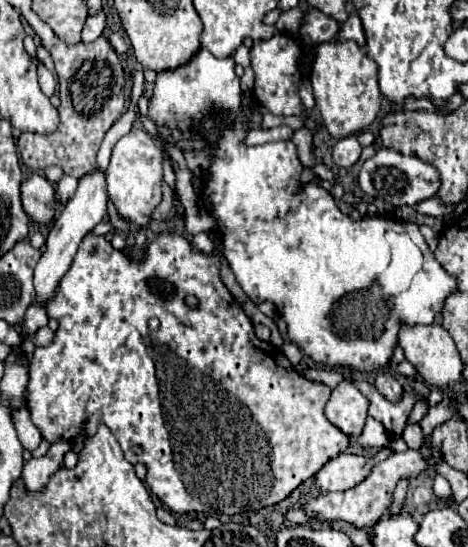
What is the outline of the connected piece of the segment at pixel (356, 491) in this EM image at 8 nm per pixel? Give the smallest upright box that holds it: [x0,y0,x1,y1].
[301,450,433,528]

